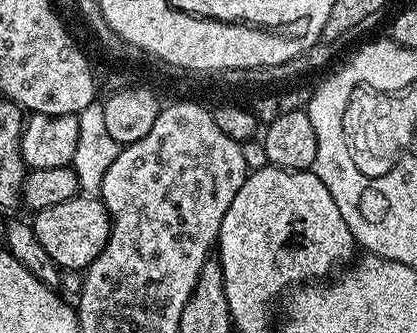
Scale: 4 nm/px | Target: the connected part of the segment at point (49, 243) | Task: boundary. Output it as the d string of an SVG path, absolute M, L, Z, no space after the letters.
M80 194L69 198L69 202L60 202L57 206L49 206L49 210L34 213L33 227L37 242L45 246L49 258L53 258L59 269L85 270L93 262L93 258L103 252L111 233L111 215L107 213L102 199Z

